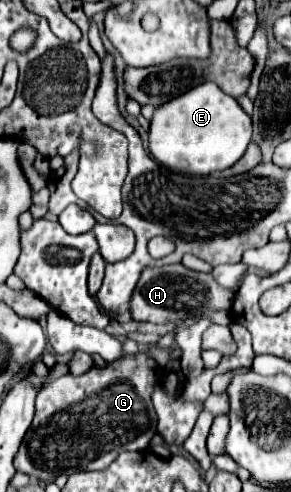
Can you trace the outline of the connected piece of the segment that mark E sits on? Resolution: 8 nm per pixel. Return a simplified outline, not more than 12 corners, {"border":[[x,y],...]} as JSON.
{"border":[[214,83],[164,103],[148,149],[164,167],[232,167],[252,119]]}

